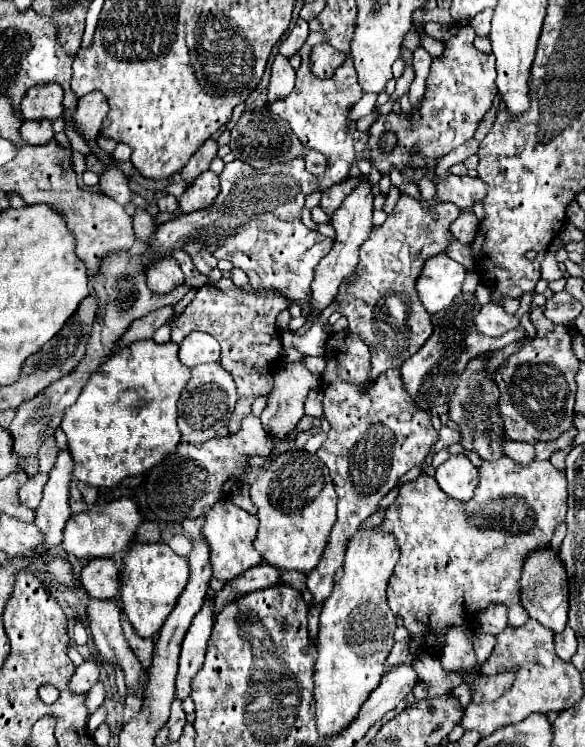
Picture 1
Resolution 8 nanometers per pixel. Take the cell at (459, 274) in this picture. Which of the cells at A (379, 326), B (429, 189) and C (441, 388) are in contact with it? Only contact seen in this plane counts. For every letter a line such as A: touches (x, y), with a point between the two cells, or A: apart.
A: touches (417, 278)
B: apart
C: touches (447, 306)

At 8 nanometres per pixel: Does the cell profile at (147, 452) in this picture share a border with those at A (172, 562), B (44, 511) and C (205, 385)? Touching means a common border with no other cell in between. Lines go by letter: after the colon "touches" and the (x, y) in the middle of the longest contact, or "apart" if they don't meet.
A: apart
B: touches (72, 460)
C: touches (176, 405)

